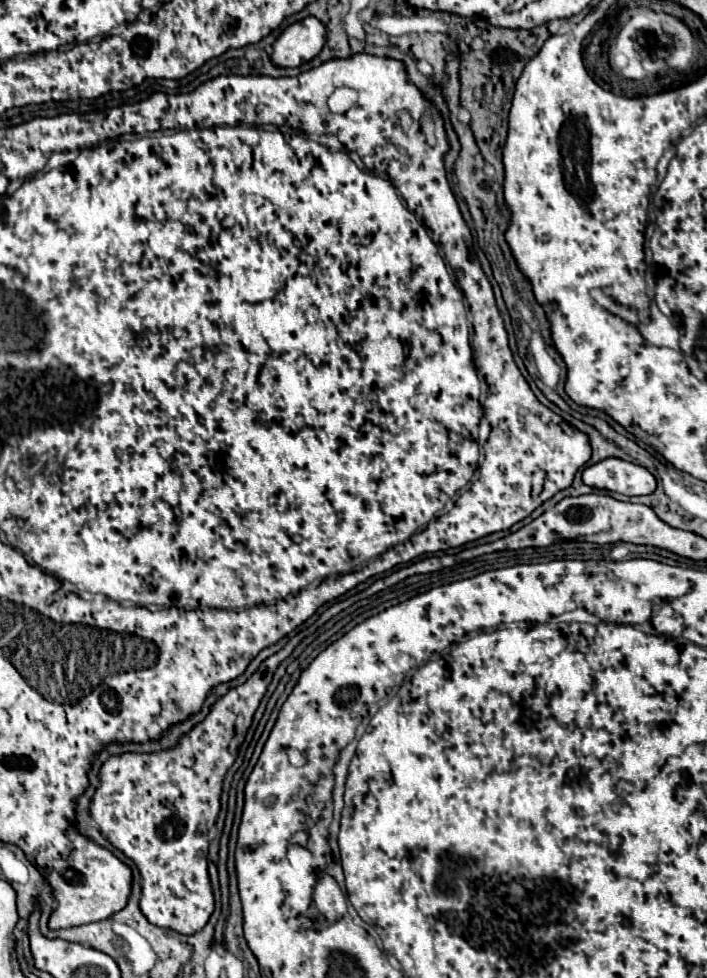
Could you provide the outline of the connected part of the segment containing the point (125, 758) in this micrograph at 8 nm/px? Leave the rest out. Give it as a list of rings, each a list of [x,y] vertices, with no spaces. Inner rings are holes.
[[[379,579],[366,590],[331,605],[312,626],[298,632],[277,654],[263,660],[245,684],[235,686],[225,696],[217,698],[207,718],[183,734],[177,746],[153,754],[125,752],[121,756],[109,756],[103,762],[99,768],[99,786],[89,804],[89,814],[99,824],[103,836],[139,868],[139,908],[151,924],[189,936],[199,932],[213,912],[215,904],[209,882],[207,832],[215,826],[221,806],[223,778],[235,762],[235,754],[229,752],[229,742],[235,736],[237,716],[243,716],[245,726],[251,724],[277,666],[305,637],[355,602],[386,588],[384,581]]]

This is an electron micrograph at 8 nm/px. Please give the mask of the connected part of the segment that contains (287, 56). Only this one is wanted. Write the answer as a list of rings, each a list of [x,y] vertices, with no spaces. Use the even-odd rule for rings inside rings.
[[[313,16],[287,26],[273,44],[271,62],[281,68],[301,66],[315,58],[323,48],[323,24]]]

